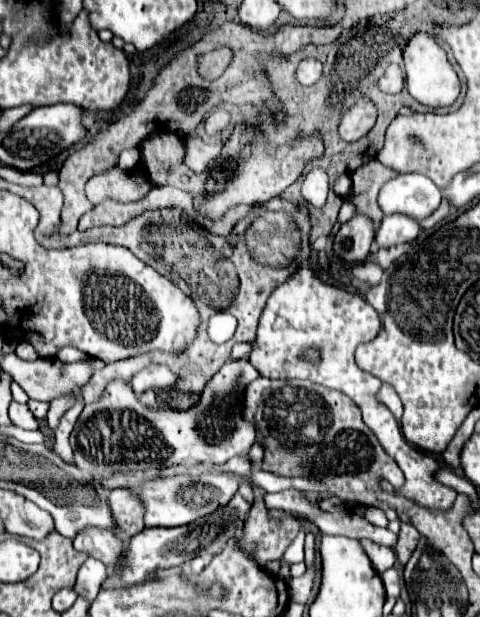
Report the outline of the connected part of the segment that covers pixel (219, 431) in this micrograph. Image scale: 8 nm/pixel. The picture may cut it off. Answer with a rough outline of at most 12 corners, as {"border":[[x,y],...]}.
{"border":[[228,361],[186,411],[142,405],[112,379],[84,407],[76,465],[106,479],[248,453],[244,393]]}

